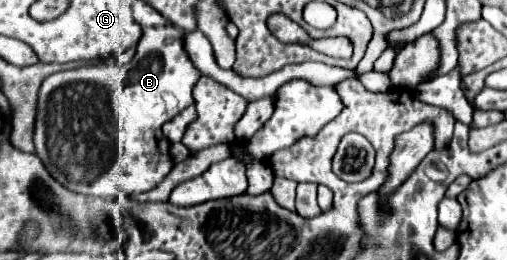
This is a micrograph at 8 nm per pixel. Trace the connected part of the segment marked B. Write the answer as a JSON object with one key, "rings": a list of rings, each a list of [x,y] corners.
{"rings":[[[145,28],[141,40],[137,42],[137,52],[131,64],[121,66],[119,62],[111,60],[63,70],[45,78],[37,98],[37,118],[33,132],[35,152],[49,174],[57,178],[61,186],[77,194],[119,198],[147,192],[155,188],[175,166],[169,154],[171,144],[165,138],[161,126],[175,118],[177,112],[185,110],[185,106],[195,102],[191,92],[199,76],[201,72],[197,66],[193,66],[193,62],[189,62],[189,56],[183,50],[181,28]]]}

